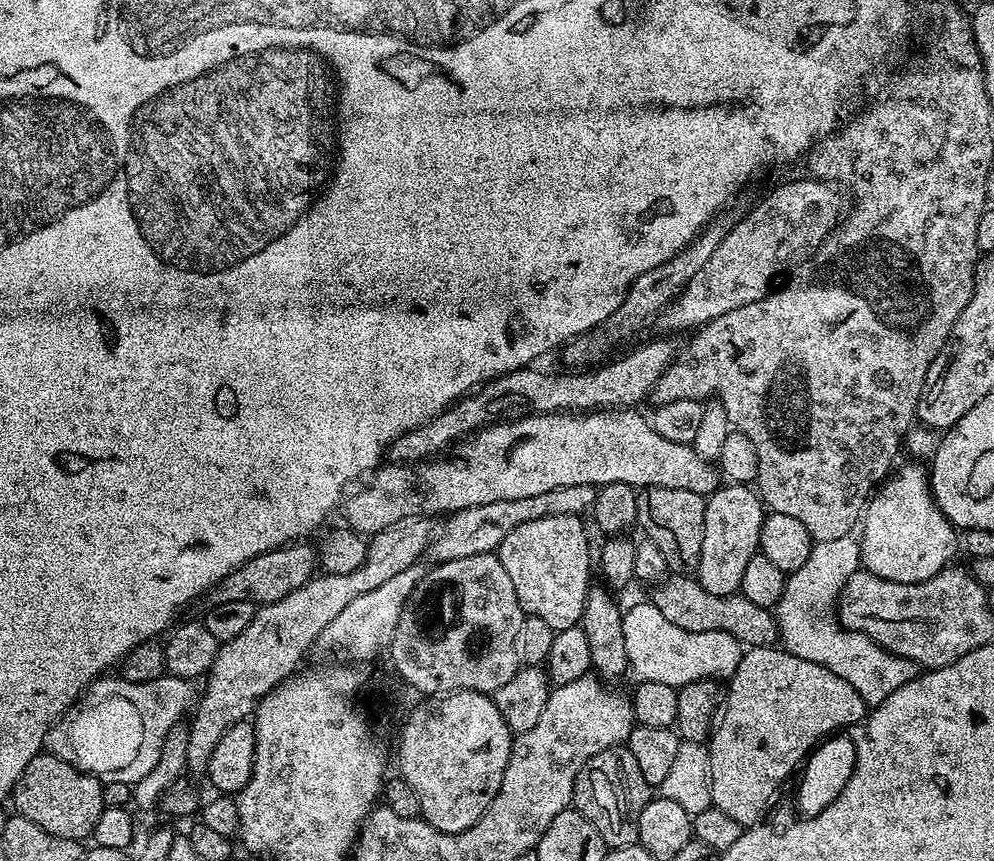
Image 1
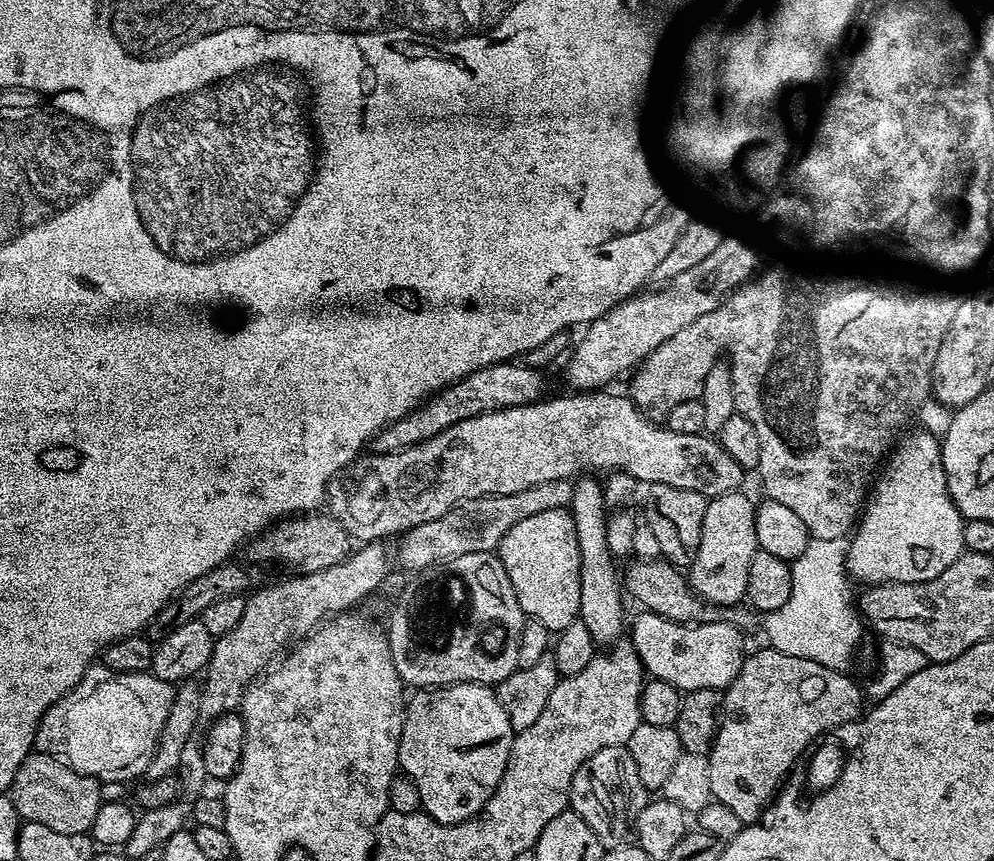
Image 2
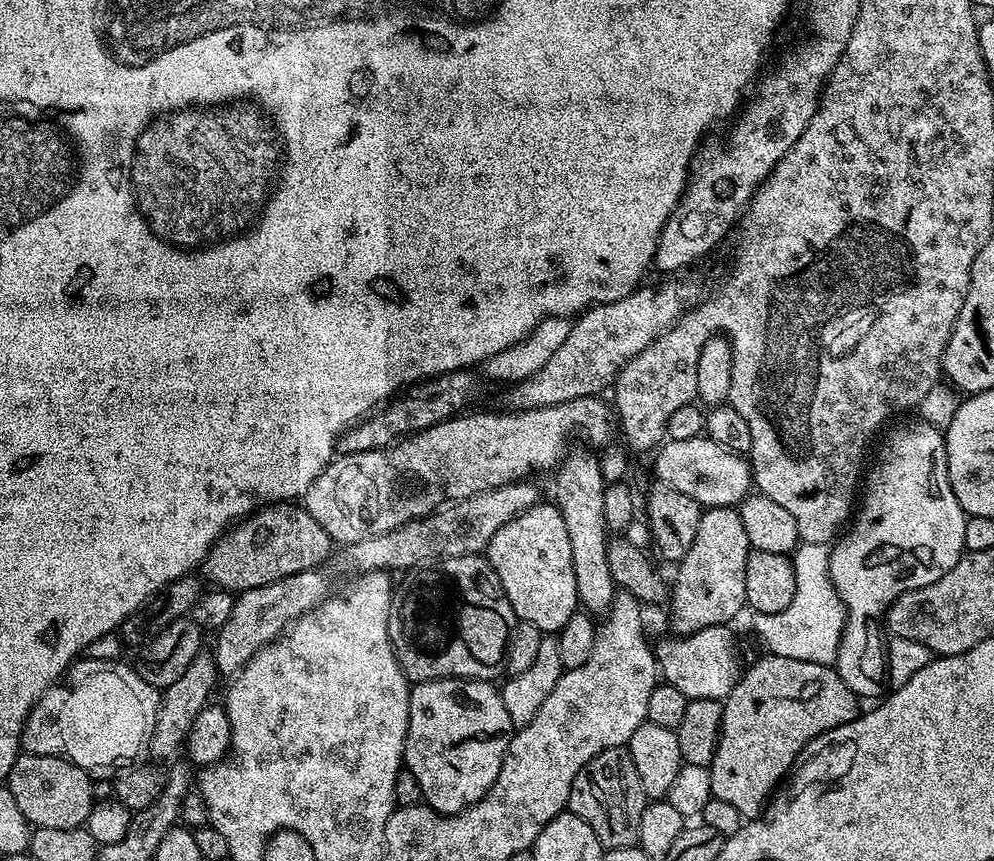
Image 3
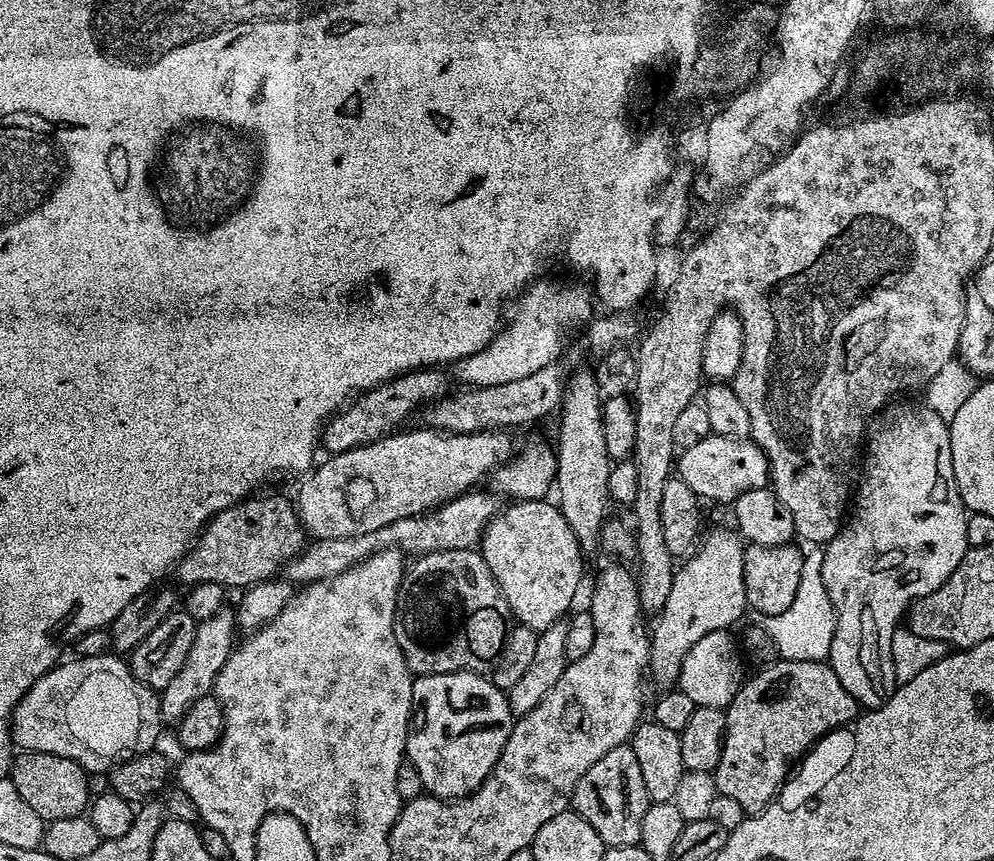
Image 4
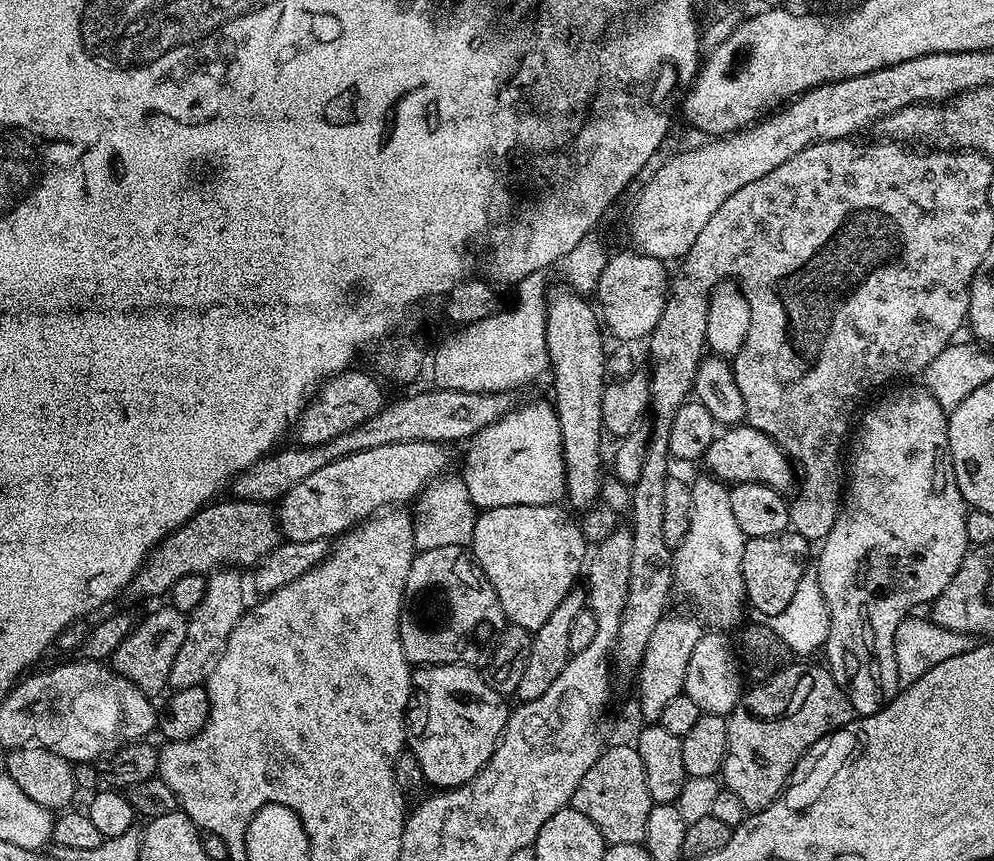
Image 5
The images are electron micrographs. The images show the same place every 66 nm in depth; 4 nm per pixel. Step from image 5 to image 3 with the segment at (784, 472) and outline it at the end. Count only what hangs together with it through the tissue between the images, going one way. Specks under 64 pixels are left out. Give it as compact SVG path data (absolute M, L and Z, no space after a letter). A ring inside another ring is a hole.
M701 434L687 438L686 441L669 439L655 449L656 477L662 484L674 486L674 490L682 490L694 502L705 509L731 508L739 505L745 496L754 488L752 465L741 453L731 452L726 446L709 440Z

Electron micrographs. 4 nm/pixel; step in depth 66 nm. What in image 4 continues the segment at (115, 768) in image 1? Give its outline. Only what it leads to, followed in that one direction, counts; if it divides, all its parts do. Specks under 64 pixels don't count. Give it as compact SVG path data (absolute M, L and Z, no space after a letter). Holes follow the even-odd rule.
M105 654L103 656L76 656L72 660L65 659L63 662L57 663L46 674L42 674L42 678L38 678L38 682L34 682L34 686L30 686L30 690L26 690L26 694L18 702L18 706L12 711L12 743L17 749L25 752L45 752L46 754L58 754L62 758L70 758L74 762L78 762L86 770L93 773L103 772L111 769L114 762L119 761L125 754L139 754L141 752L151 752L157 747L156 739L160 736L160 728L162 729L162 721L160 718L160 697L153 689L147 688L144 683L130 671L129 665L124 664L119 655Z

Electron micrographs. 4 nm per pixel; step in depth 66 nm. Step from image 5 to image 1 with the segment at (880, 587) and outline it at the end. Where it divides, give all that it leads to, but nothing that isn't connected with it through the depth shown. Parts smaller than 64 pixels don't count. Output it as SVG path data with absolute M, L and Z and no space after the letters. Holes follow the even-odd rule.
M920 462L909 463L904 465L901 463L879 485L878 491L869 499L868 507L864 509L858 539L860 541L860 562L867 571L890 582L917 584L926 578L934 578L934 574L949 567L951 560L948 559L954 554L957 555L958 552L958 532L944 517L942 510L932 498L932 485L925 465Z

